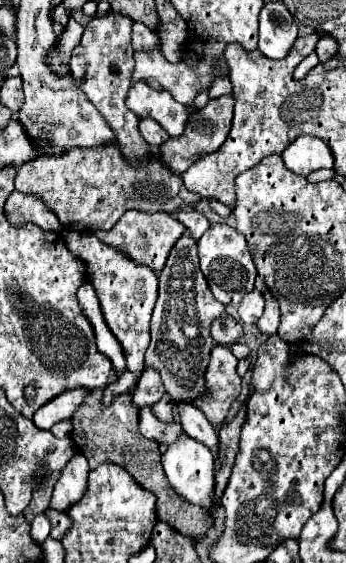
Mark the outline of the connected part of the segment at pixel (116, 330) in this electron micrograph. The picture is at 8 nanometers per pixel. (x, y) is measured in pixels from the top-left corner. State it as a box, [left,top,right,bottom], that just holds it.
[62,231,157,373]

